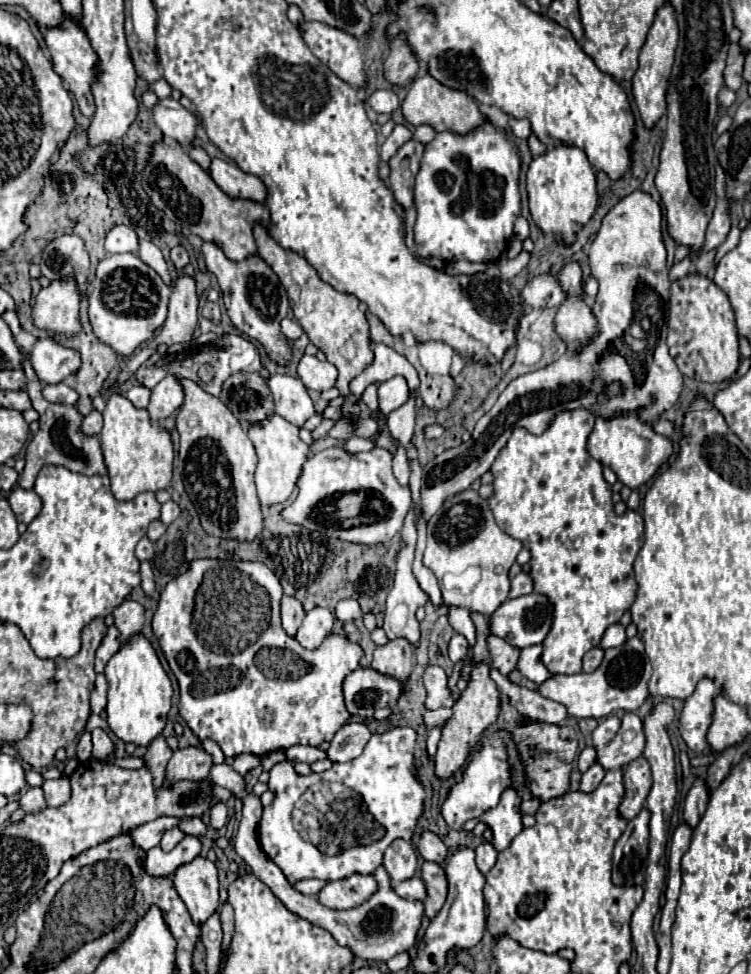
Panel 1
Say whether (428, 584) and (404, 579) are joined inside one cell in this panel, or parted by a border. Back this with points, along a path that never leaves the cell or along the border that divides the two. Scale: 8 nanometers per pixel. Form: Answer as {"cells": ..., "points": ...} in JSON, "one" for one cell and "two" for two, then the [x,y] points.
{"cells":"two","points":[[418,515],[416,520],[418,541],[415,547],[412,570],[417,583],[428,595],[428,599]]}

